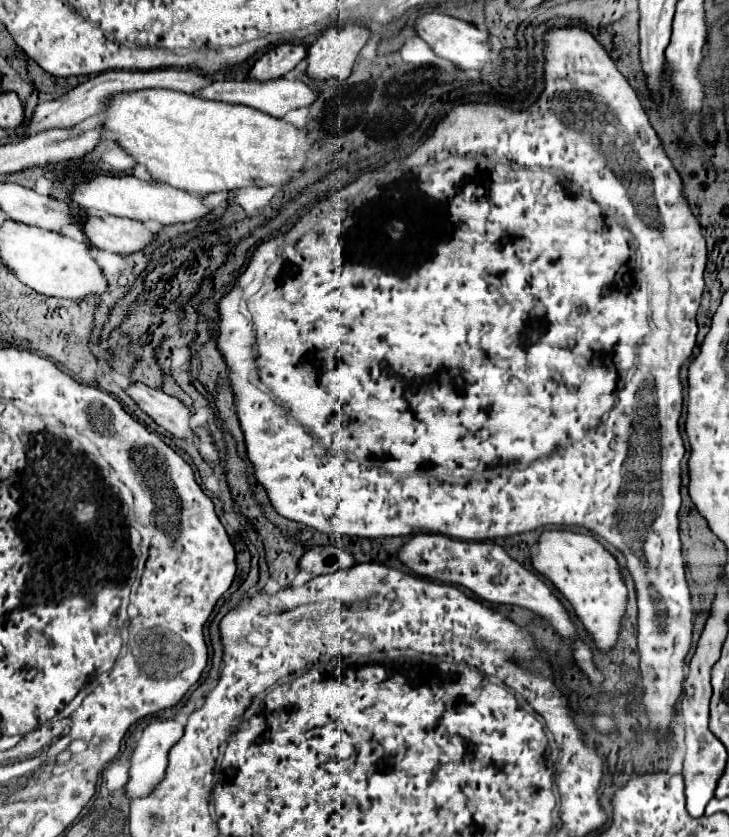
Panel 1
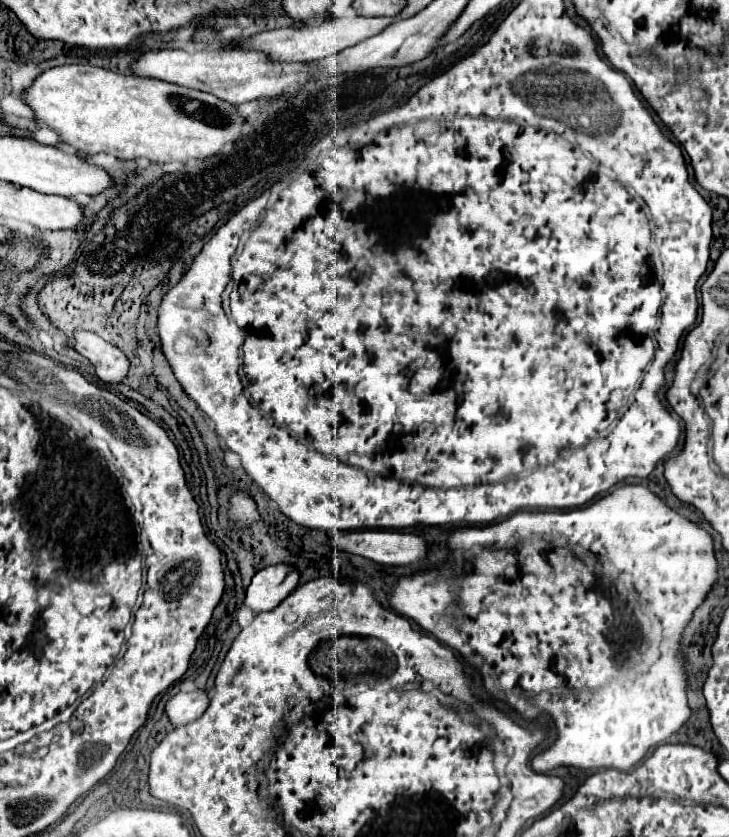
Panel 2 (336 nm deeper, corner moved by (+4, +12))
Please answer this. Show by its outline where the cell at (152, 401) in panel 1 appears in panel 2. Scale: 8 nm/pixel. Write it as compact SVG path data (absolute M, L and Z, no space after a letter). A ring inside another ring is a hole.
M75 330L73 348L95 366L95 372L103 382L117 384L127 376L129 370L127 356L101 336L85 330Z

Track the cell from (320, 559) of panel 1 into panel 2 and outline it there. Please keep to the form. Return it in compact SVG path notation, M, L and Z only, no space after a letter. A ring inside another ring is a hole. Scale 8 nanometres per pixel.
M275 564L259 570L245 594L243 604L255 614L273 610L287 594L295 590L299 582L299 572L287 564Z

